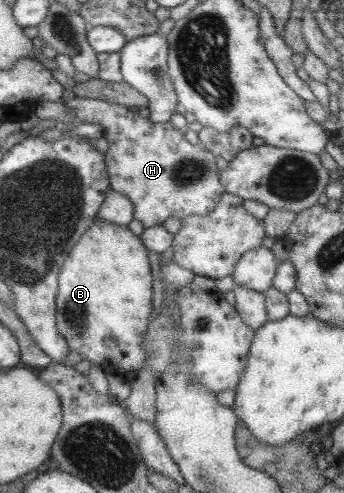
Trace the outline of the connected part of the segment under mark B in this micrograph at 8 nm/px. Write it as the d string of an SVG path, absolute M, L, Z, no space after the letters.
M96 217L73 246L63 268L59 272L56 295L57 331L65 338L70 351L79 353L90 365L102 367L107 374L123 373L126 376L138 373L145 365L144 337L149 329L153 313L153 275L148 249L125 225L115 225Z

